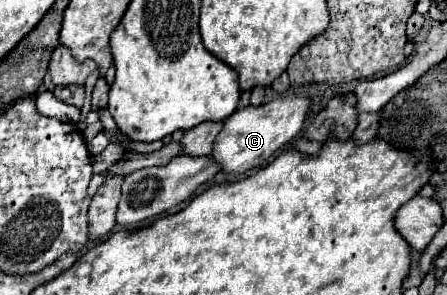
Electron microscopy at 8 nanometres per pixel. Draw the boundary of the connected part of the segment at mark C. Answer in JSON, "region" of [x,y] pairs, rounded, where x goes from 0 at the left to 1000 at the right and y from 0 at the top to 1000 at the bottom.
{"region":[[[622,325],[617,339],[577,366],[532,366],[515,400],[501,407],[501,427],[479,475],[470,536],[488,549],[501,590],[541,590],[559,569],[586,563],[613,515],[644,495],[644,481],[671,454],[689,359],[694,339],[680,325]]]}

